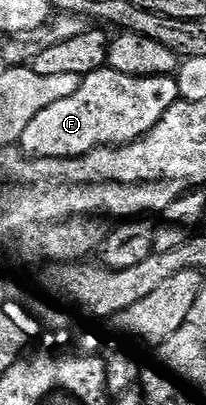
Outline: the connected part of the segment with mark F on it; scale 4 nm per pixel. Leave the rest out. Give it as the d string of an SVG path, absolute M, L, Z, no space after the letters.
M105 66L83 77L70 98L34 114L34 122L26 126L18 144L38 160L67 160L69 156L85 156L95 148L128 144L158 126L162 114L179 99L175 75L131 76Z

